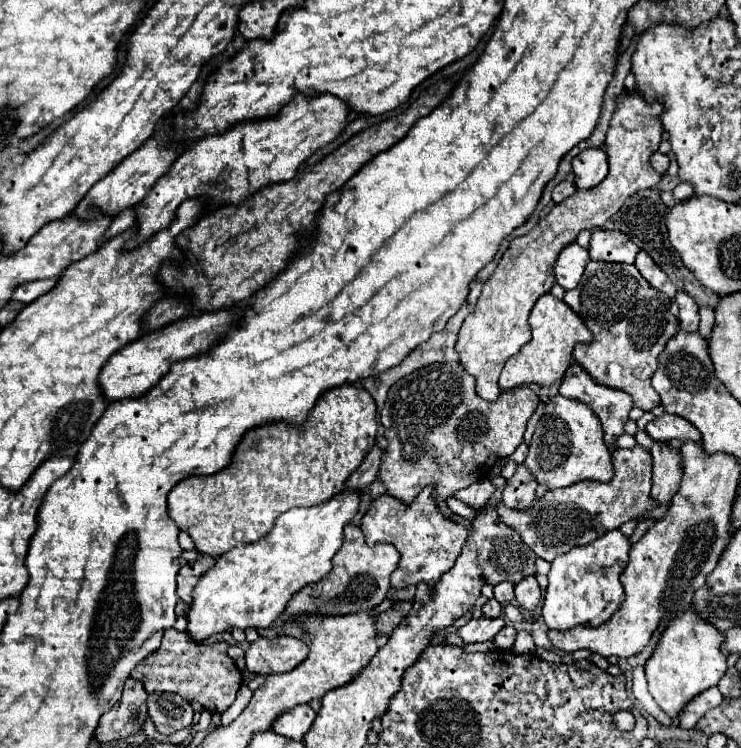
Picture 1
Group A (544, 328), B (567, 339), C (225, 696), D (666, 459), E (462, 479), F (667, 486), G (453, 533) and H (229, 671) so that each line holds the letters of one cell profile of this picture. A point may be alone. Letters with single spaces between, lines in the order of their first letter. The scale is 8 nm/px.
A B
C H
D F
E
G

